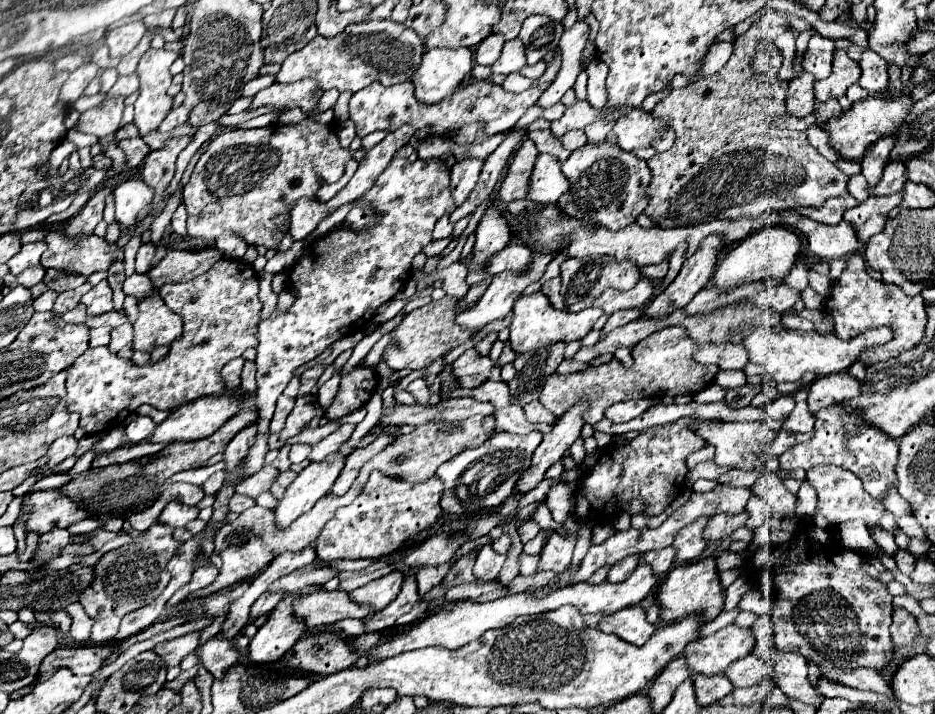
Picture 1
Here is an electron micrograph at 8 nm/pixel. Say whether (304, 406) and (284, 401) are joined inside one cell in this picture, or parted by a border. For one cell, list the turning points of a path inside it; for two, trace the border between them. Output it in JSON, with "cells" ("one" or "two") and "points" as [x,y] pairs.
{"cells":"two","points":[[279,435],[281,433],[281,430],[283,430],[283,428],[285,427],[289,414],[293,411],[295,399]]}

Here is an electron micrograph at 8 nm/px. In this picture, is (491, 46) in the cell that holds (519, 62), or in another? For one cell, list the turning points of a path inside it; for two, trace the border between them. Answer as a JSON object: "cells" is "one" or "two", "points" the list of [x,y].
{"cells":"two","points":[[491,67],[497,61],[497,58],[499,58],[499,56],[501,55],[501,50],[503,49],[503,46],[505,45],[506,41]]}

